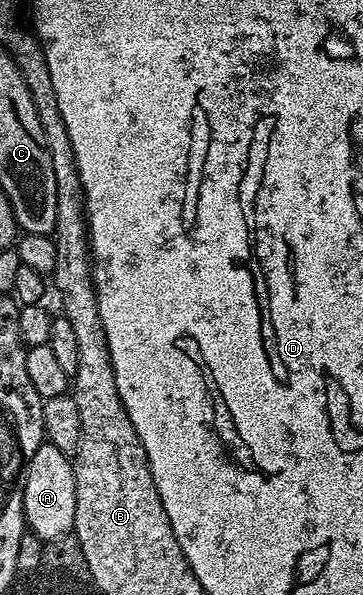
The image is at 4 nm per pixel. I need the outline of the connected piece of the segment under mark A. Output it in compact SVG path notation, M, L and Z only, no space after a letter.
M50 443L33 451L23 474L23 520L43 543L66 538L75 527L75 467L72 458Z

